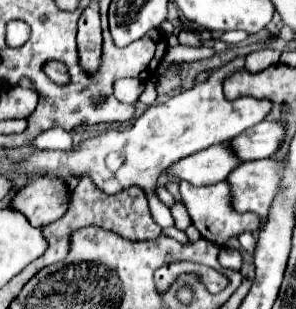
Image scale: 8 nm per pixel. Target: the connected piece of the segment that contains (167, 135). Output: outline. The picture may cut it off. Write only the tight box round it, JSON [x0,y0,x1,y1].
[20,57,272,213]

